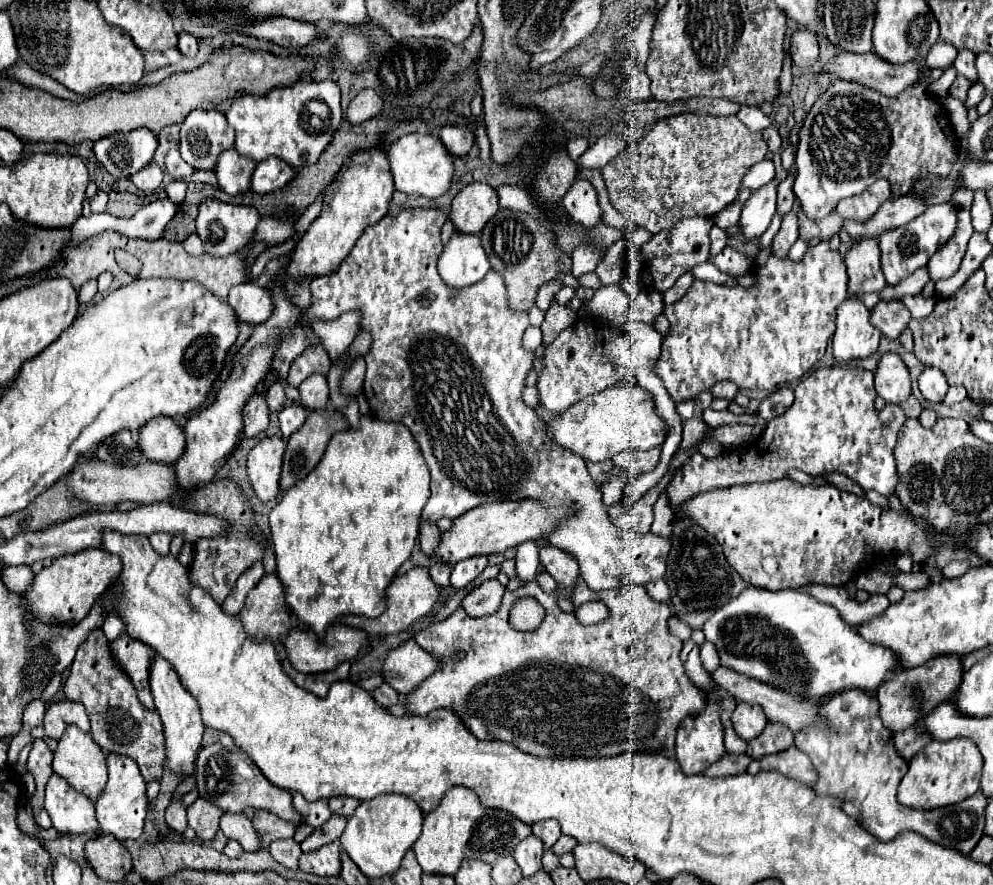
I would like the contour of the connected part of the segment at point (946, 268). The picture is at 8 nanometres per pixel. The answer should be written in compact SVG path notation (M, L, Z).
M958 208L956 214L958 214L956 234L928 262L932 282L936 282L940 278L948 278L958 270L958 266L964 258L968 241L974 233L970 212Z

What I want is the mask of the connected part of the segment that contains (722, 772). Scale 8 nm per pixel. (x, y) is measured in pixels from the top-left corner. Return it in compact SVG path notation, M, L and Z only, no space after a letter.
M724 754L718 762L714 762L704 774L706 776L734 776L734 774L742 774L746 772L746 766L752 762L752 758L748 754Z

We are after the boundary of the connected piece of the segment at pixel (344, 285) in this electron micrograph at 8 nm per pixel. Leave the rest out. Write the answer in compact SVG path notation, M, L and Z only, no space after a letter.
M404 208L400 210L396 216L386 214L378 224L366 228L362 232L362 236L358 238L358 242L354 244L354 248L350 250L350 254L342 260L342 264L338 266L336 272L328 274L328 276L316 276L312 280L312 308L308 310L308 318L324 318L324 320L334 320L340 314L348 312L348 310L360 310L362 312L362 326L364 330L370 330L374 344L370 348L370 352L364 356L366 361L366 376L363 386L363 394L370 404L370 412L376 418L382 420L392 420L392 422L402 422L410 428L414 440L420 444L422 456L430 468L432 474L432 482L430 482L430 498L422 510L422 520L430 520L436 522L444 516L448 518L458 518L464 512L468 512L470 508L476 508L480 504L486 502L506 502L506 500L518 500L518 498L534 498L538 502L544 502L544 506L560 506L560 502L576 502L576 506L580 506L580 514L576 514L576 518L568 518L568 522L564 522L564 526L560 526L560 530L554 530L552 534L548 534L548 538L542 538L544 546L556 546L568 554L572 554L578 564L580 564L580 574L584 578L584 582L588 584L590 590L610 590L610 588L622 588L626 584L642 584L646 586L652 580L664 578L666 574L666 556L670 552L670 540L668 538L660 538L656 534L636 534L636 532L628 532L622 528L616 528L610 518L608 518L608 510L602 504L602 494L600 488L594 484L592 476L586 470L586 462L576 458L576 454L556 454L556 450L548 450L548 442L544 442L544 420L538 418L538 414L534 412L534 408L526 406L526 402L522 400L522 390L524 390L524 382L528 372L532 370L534 364L534 352L528 352L522 346L522 336L524 330L530 326L528 320L528 312L516 312L508 306L508 294L506 294L506 284L504 278L500 274L496 274L494 270L490 270L480 282L472 284L468 290L448 290L448 286L444 286L444 280L440 278L438 270L436 270L436 262L442 250L440 244L440 226L444 224L446 214L440 208Z

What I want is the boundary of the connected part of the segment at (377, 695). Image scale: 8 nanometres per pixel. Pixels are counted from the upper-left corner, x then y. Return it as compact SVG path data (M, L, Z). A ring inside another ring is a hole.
M380 684L378 688L374 688L374 690L370 692L370 696L374 698L374 702L378 702L378 704L384 706L384 708L394 706L394 704L400 702L400 694L398 694L392 686L388 686L388 684Z

